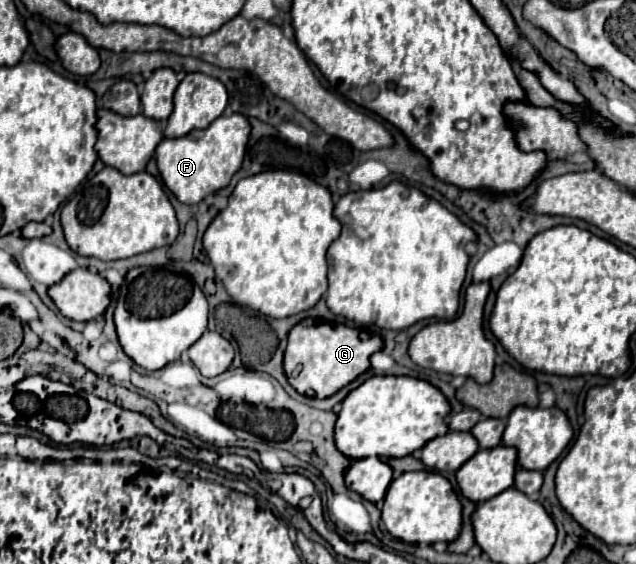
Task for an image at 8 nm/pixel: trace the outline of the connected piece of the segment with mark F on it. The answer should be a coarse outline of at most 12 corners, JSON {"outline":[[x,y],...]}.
{"outline":[[234,113],[181,138],[155,160],[183,204],[225,188],[251,126]]}

